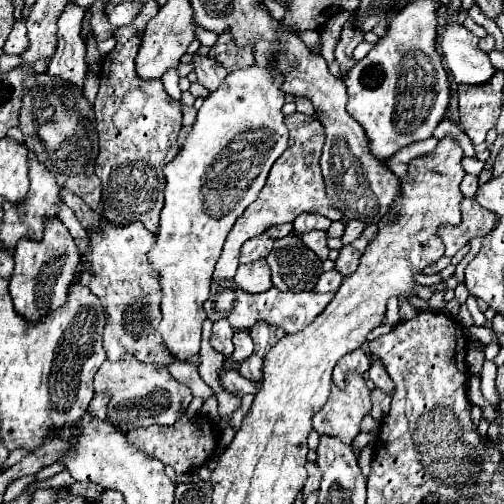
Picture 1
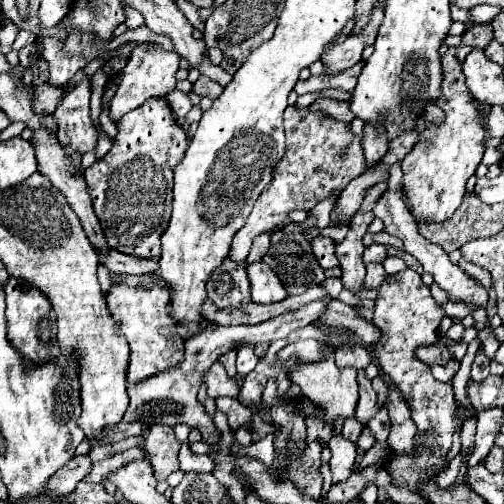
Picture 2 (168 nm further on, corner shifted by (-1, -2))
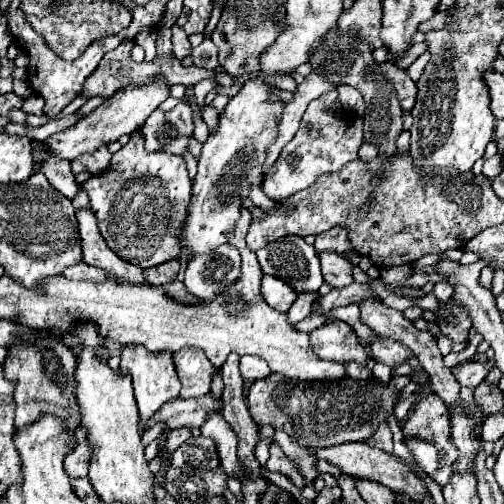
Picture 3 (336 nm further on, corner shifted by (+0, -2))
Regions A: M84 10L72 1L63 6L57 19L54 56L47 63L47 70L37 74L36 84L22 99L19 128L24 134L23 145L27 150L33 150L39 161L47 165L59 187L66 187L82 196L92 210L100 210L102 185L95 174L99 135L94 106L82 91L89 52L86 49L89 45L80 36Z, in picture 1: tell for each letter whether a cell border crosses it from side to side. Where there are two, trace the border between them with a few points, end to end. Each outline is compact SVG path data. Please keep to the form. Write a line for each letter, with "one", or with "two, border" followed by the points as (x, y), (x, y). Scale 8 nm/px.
A: two, border (45, 71), (60, 76), (65, 80), (70, 80), (81, 88)

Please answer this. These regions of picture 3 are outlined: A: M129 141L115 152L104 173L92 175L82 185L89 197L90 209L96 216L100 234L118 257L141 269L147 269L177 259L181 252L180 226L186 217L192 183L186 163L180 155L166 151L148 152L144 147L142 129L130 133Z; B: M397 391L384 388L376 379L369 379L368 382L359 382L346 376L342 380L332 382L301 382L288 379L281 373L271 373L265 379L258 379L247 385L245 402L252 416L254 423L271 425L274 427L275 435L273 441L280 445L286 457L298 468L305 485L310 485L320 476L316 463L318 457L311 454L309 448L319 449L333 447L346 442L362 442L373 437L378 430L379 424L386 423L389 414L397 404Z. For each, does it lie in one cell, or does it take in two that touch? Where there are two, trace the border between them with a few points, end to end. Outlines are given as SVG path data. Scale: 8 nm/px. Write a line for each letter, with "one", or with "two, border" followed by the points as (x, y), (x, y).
A: one
B: two, border (274, 429), (280, 428), (301, 446), (308, 448)

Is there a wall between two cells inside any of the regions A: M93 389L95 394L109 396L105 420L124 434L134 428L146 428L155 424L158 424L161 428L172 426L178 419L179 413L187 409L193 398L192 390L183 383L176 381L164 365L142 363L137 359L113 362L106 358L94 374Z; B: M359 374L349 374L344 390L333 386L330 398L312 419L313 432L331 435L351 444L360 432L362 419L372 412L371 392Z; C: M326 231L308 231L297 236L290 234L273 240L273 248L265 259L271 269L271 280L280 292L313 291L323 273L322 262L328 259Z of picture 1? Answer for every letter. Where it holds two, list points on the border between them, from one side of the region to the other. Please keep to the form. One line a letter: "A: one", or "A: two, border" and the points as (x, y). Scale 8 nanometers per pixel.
A: one
B: one
C: two, border (298, 235), (298, 239), (322, 261)

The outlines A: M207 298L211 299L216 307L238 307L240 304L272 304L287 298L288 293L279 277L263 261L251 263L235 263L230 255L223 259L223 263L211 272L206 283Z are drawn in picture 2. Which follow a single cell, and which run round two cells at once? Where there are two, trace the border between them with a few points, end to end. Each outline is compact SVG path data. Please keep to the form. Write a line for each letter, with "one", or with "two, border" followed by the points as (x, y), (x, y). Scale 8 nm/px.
A: two, border (246, 265), (249, 296), (252, 301)

